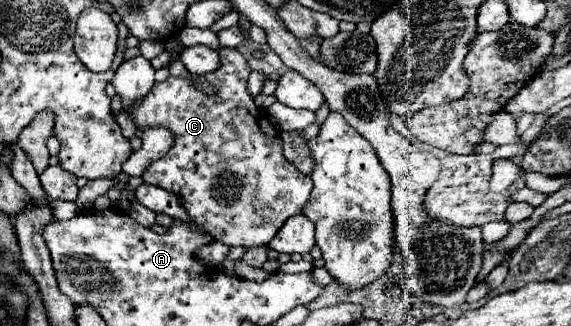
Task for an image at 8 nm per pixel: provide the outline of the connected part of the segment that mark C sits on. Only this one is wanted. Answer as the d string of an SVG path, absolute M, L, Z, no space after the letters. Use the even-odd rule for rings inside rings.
M221 47L219 61L219 69L207 75L171 75L165 81L155 83L147 97L131 105L131 117L139 131L151 127L169 127L173 133L173 147L167 151L167 155L147 167L143 181L175 193L181 199L187 215L217 241L223 241L229 247L257 247L259 243L269 243L291 215L303 211L311 195L311 179L285 159L281 133L271 127L265 111L255 105L253 95L247 89L247 77L251 73L247 59L237 49ZM199 81L207 81L215 93L197 89Z

